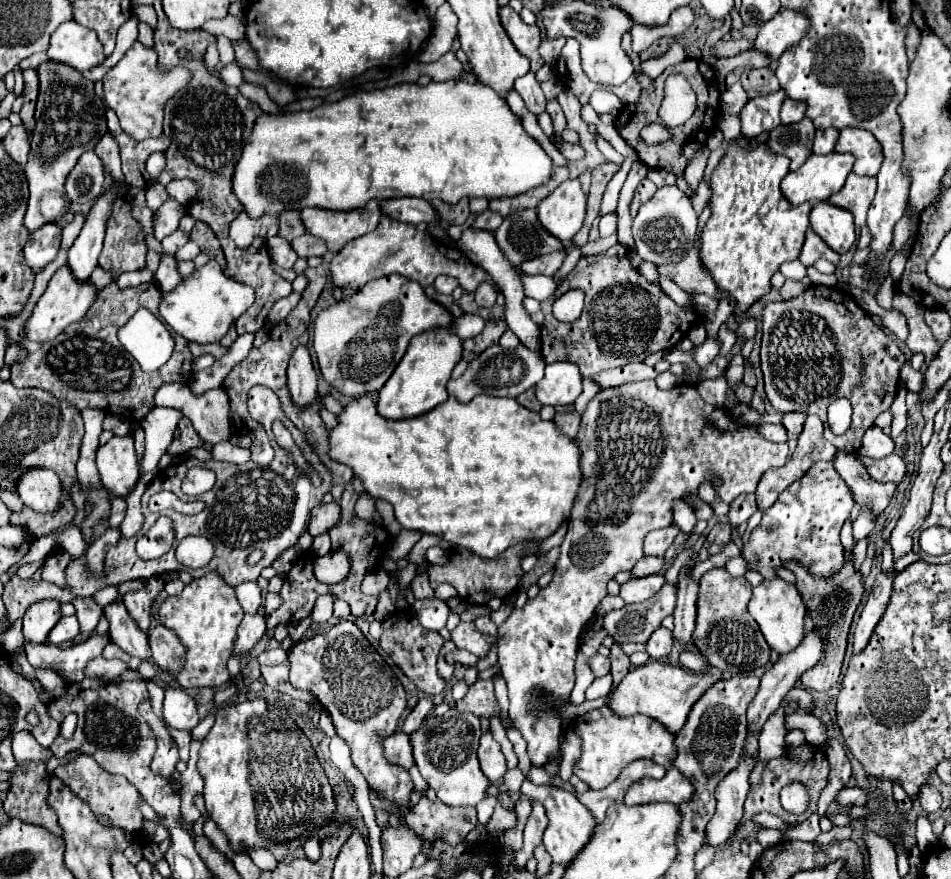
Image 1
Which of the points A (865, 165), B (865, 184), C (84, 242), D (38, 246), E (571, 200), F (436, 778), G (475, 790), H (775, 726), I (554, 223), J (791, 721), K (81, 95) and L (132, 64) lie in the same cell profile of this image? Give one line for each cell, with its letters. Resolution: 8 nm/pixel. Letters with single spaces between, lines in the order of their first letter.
A
B
C
D
E I
F G
H
J
K
L

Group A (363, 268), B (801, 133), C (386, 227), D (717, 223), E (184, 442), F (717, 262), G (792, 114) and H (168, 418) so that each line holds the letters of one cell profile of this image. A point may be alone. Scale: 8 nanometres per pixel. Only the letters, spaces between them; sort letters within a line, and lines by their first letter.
A C
B
D F
E
G
H

